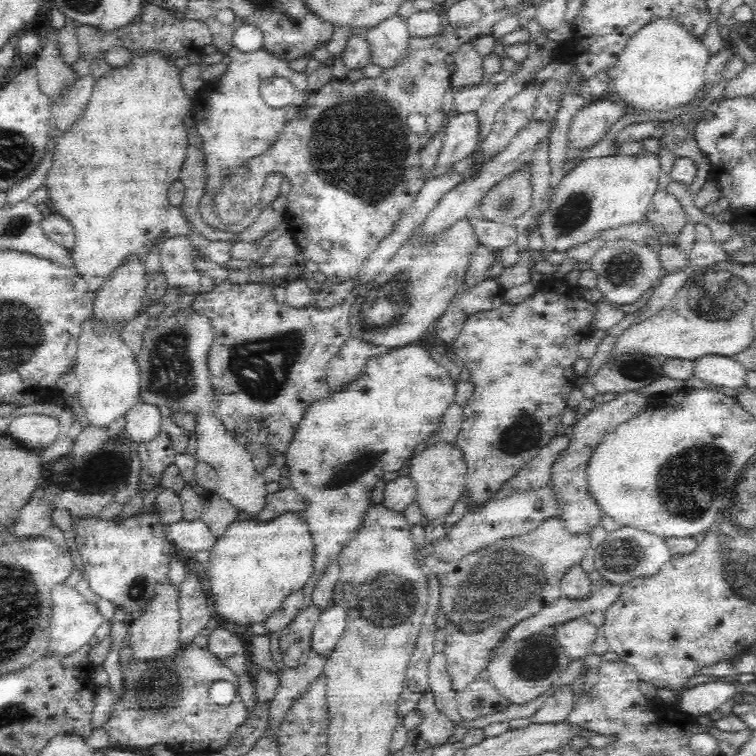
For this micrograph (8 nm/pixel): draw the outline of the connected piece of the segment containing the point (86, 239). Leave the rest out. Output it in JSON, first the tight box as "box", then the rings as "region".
{"box":[42,54,233,293],"region":[[[148,54],[148,56],[142,56],[142,58],[134,56],[134,60],[130,63],[128,67],[112,69],[95,82],[91,98],[88,100],[88,108],[86,108],[84,116],[82,116],[82,122],[74,130],[66,132],[64,138],[55,147],[53,153],[50,154],[52,156],[50,168],[47,168],[42,184],[47,190],[47,200],[44,206],[45,211],[59,214],[72,227],[73,245],[68,250],[69,262],[71,263],[70,267],[74,268],[74,274],[78,276],[79,280],[82,280],[88,292],[95,293],[104,285],[104,282],[108,280],[112,272],[117,271],[118,268],[125,267],[126,264],[130,263],[130,260],[133,260],[136,264],[145,266],[146,258],[148,258],[150,252],[154,251],[154,248],[159,248],[164,242],[178,236],[186,236],[192,241],[194,250],[203,252],[208,256],[208,260],[212,260],[212,262],[225,265],[233,259],[231,256],[232,241],[209,241],[197,232],[195,234],[189,233],[190,229],[184,219],[181,207],[174,207],[168,198],[168,188],[170,188],[170,184],[176,178],[179,178],[179,172],[181,171],[186,150],[188,149],[188,138],[183,120],[191,112],[191,99],[180,85],[180,70],[174,68],[174,66],[169,66],[168,61],[159,58],[157,54]]]}

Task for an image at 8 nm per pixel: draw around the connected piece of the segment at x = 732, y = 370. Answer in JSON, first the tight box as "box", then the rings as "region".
{"box":[693,356,748,390],"region":[[[704,356],[693,361],[693,374],[696,380],[734,390],[745,386],[748,371],[733,357]]]}

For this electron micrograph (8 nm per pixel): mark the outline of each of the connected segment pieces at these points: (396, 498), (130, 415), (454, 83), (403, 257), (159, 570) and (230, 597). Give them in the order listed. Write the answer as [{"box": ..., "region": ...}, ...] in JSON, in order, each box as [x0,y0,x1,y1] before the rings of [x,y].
[{"box":[382,476,416,514],"region":[[[406,476],[387,477],[386,486],[382,488],[382,507],[396,513],[404,514],[408,506],[414,502],[416,488],[412,481]]]},{"box":[125,401,161,446],"region":[[[138,401],[126,412],[125,429],[134,446],[152,440],[159,432],[161,417],[156,405]]]},{"box":[451,44,485,90],"region":[[[464,44],[453,53],[456,70],[451,72],[451,89],[474,90],[485,81],[484,60],[470,44]]]},{"box":[349,212,478,349],"region":[[[470,212],[462,215],[444,232],[438,234],[434,241],[426,246],[419,244],[419,238],[412,238],[410,244],[397,249],[382,272],[368,284],[357,284],[354,302],[350,305],[349,331],[352,339],[359,340],[370,346],[382,346],[397,349],[410,344],[417,344],[426,330],[431,329],[434,323],[444,314],[454,294],[463,290],[465,272],[471,262],[471,256],[478,240],[474,225],[470,221]]]},{"box":[75,514,177,614],"region":[[[136,514],[120,522],[105,522],[92,518],[88,521],[78,520],[75,528],[76,546],[83,557],[84,574],[89,587],[100,598],[112,602],[115,610],[122,610],[124,614],[143,614],[154,596],[157,595],[158,588],[164,584],[171,584],[168,577],[170,560],[177,550],[171,542],[164,540],[161,535],[162,525],[156,521],[156,517],[150,514]]]},{"box":[199,513,314,628],"region":[[[287,513],[267,522],[250,523],[239,519],[215,540],[209,552],[208,566],[204,569],[204,576],[199,578],[204,578],[208,584],[208,602],[212,602],[212,614],[216,614],[222,622],[226,620],[226,624],[252,628],[256,624],[266,623],[274,612],[281,610],[288,594],[302,588],[306,577],[310,576],[314,545],[307,523]]]}]

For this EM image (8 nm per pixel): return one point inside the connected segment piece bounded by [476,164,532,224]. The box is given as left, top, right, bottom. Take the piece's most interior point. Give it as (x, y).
(509, 199)

